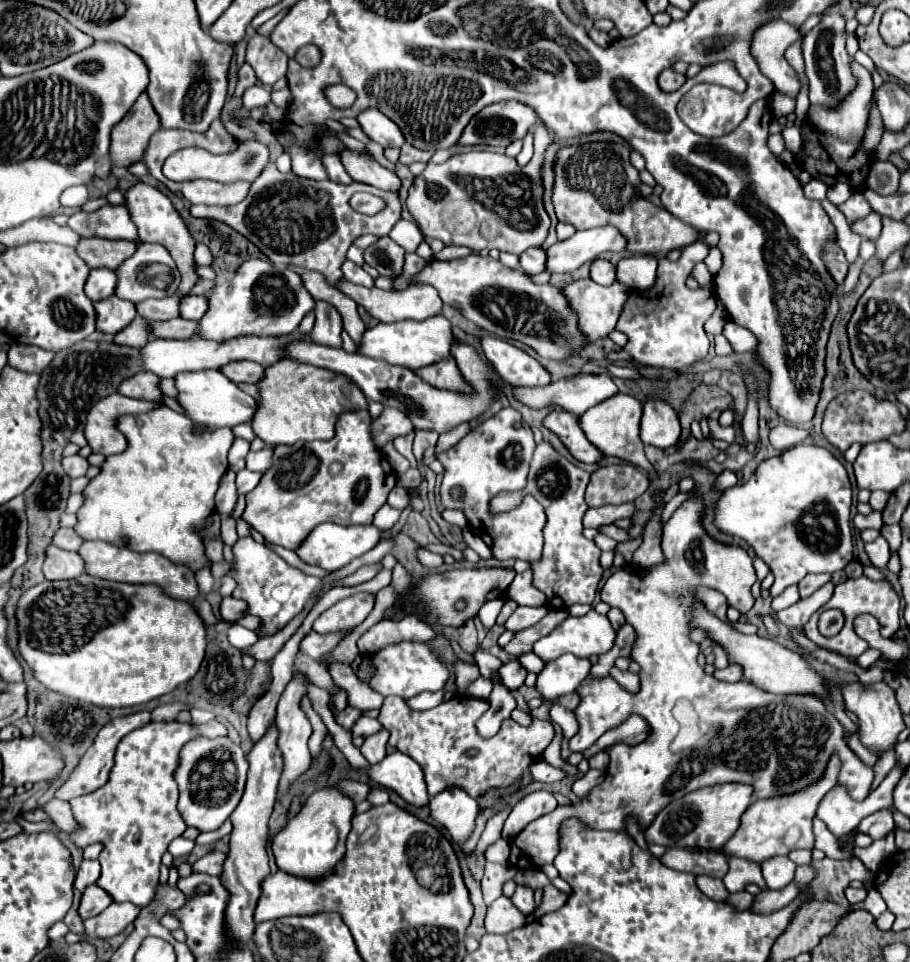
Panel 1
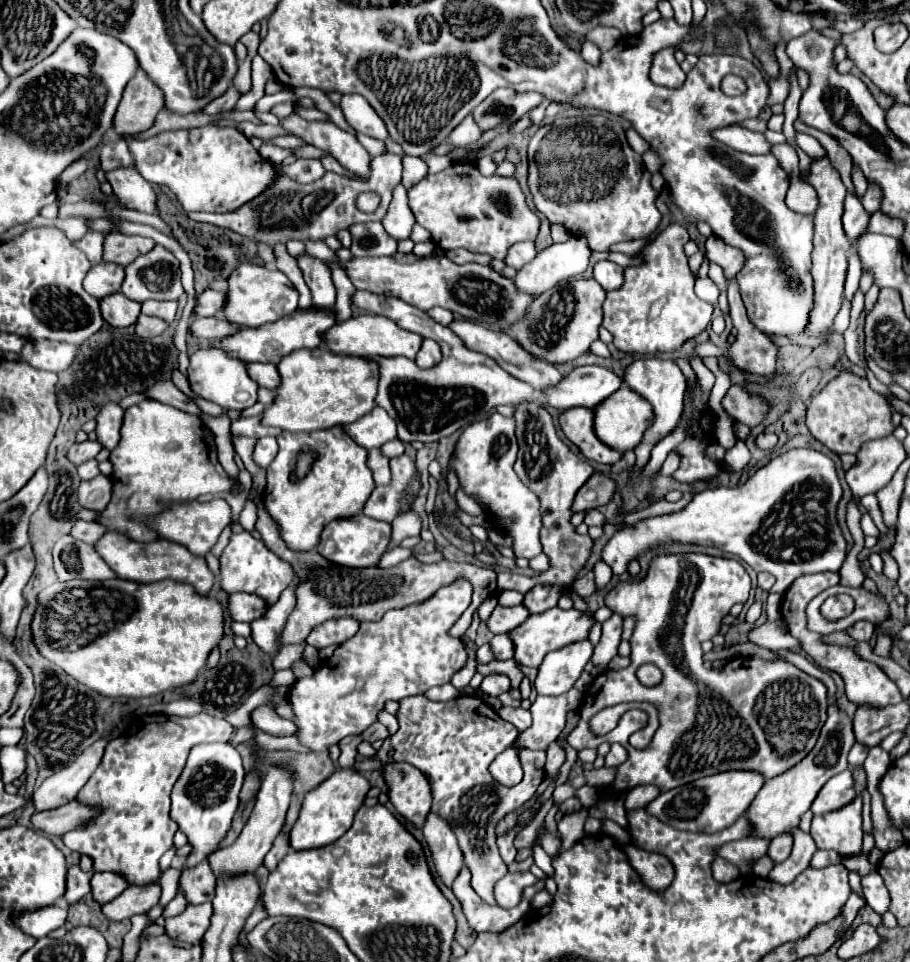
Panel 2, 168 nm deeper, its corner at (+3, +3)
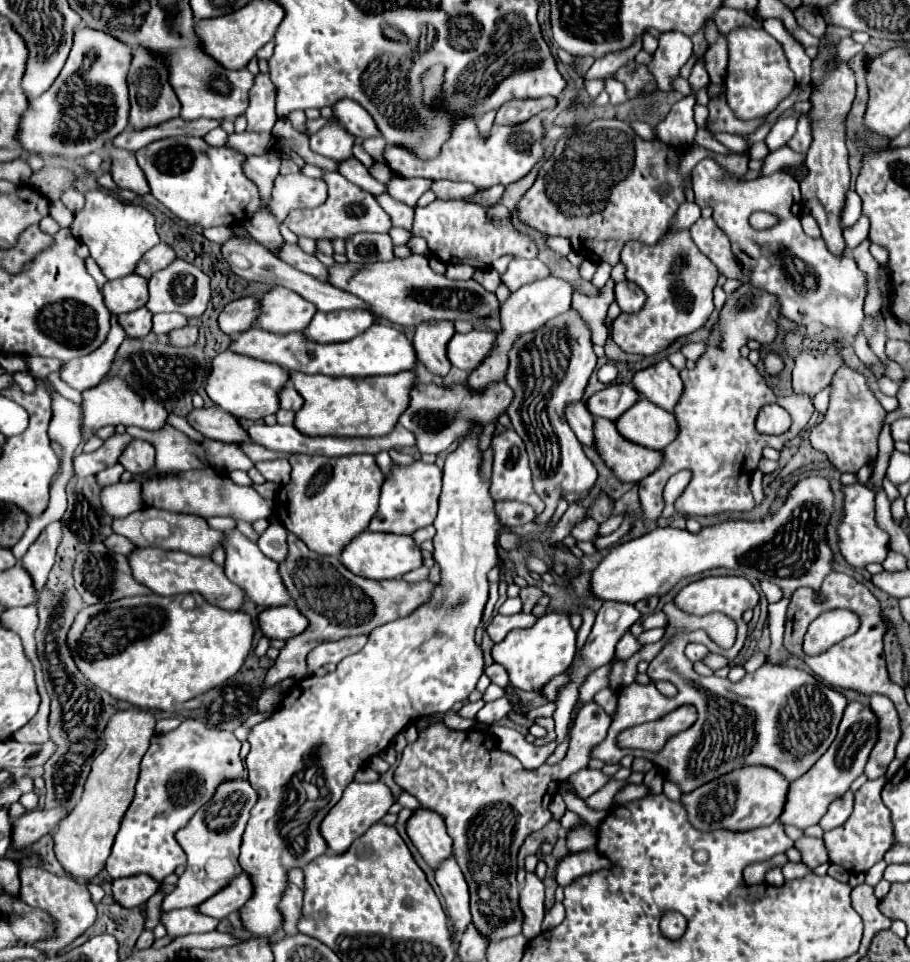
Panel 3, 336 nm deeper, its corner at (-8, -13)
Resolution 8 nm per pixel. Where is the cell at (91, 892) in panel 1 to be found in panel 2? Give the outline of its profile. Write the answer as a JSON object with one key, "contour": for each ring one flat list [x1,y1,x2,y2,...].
{"contour":[[96,872,90,880,90,888,92,888,92,896,98,904,106,904,110,900,114,900,128,884,120,878,114,876,112,872]]}

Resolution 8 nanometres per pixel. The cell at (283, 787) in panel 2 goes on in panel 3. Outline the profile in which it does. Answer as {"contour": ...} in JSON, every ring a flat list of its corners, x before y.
{"contour":[[245,872,237,876,237,880,231,880,225,890,217,892,217,896,211,896,203,904,197,906,199,914,211,916,215,920,223,920,227,914,237,912,253,894,253,886,249,886,249,876]]}

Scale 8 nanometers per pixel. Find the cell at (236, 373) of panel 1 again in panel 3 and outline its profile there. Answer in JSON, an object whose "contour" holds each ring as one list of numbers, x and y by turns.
{"contour":[[293,386,285,388,285,392,281,392,281,408,283,410,297,412,301,406,303,406,303,398,301,398,301,394]]}

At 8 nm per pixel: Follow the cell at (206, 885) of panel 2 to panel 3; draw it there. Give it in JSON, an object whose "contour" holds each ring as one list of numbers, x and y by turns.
{"contour":[[197,908,161,912,161,924,165,926,171,938,179,938,185,934,211,932,217,928,217,920,209,920,207,916,197,916]]}

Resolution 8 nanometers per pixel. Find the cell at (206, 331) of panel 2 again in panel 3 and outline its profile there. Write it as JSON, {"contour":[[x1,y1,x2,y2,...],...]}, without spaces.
{"contour":[[375,322,373,328,355,336,347,342,333,342,333,344,317,344,307,340,301,332,293,334,275,334,263,328,251,328,235,338,231,344,233,352,241,352,245,356,275,362,291,372,305,372,305,374,325,374,325,376,349,376,349,378,365,378,365,376,387,376,403,370,415,368,415,350,411,342,405,338,403,332,395,330,385,322]]}

